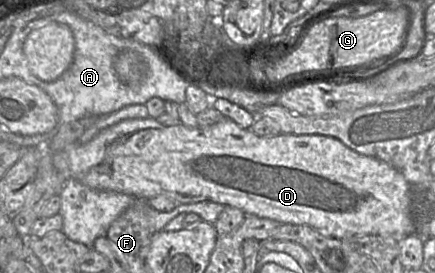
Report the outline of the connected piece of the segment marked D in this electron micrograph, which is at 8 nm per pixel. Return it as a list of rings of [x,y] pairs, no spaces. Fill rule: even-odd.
[[[147,117],[143,119],[128,119],[103,129],[91,141],[85,144],[76,143],[66,151],[53,157],[55,167],[66,177],[66,180],[77,180],[83,185],[100,191],[116,192],[136,199],[149,200],[157,196],[175,199],[181,204],[212,201],[224,206],[231,206],[242,210],[246,215],[254,215],[280,222],[281,224],[306,225],[321,235],[336,239],[351,238],[354,236],[381,235],[391,236],[398,241],[415,234],[415,225],[412,218],[411,185],[402,173],[384,161],[361,155],[347,147],[340,140],[323,135],[294,135],[280,134],[273,137],[261,137],[250,129],[241,128],[233,120],[224,118],[222,121],[204,128],[187,127],[179,123],[165,126],[157,119]]]

